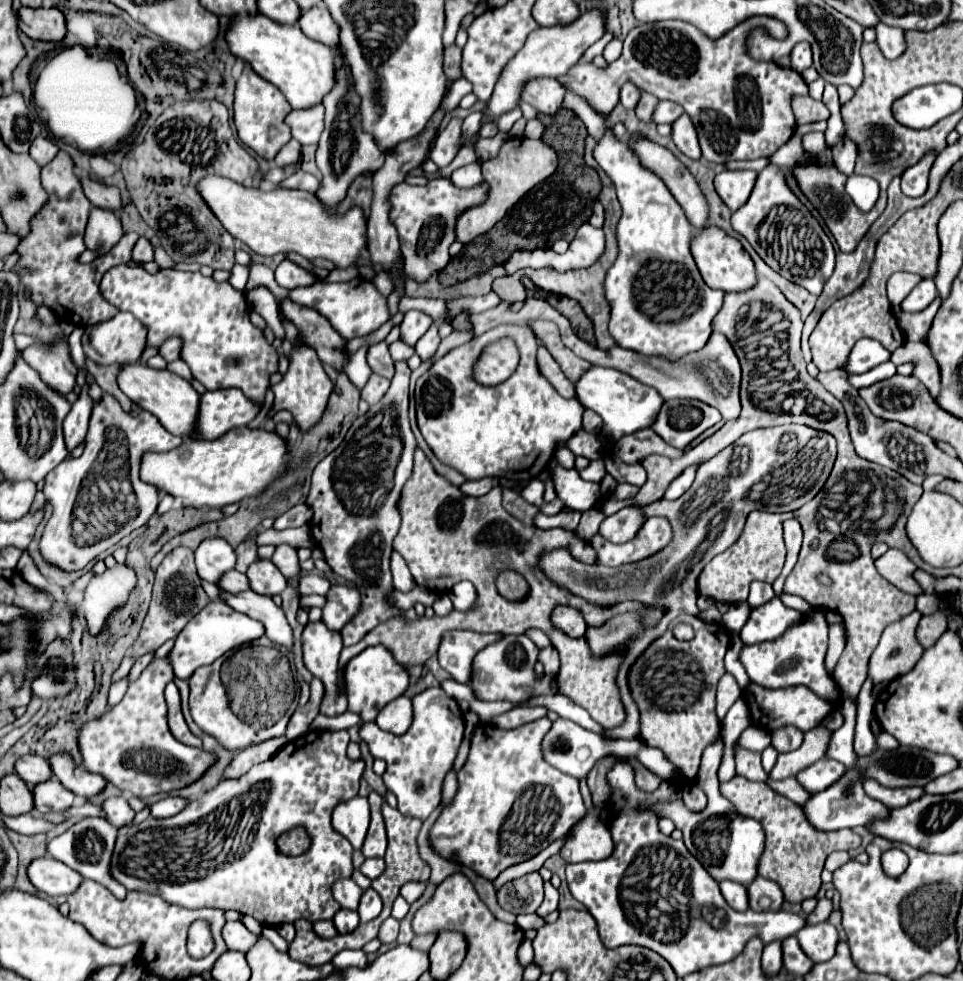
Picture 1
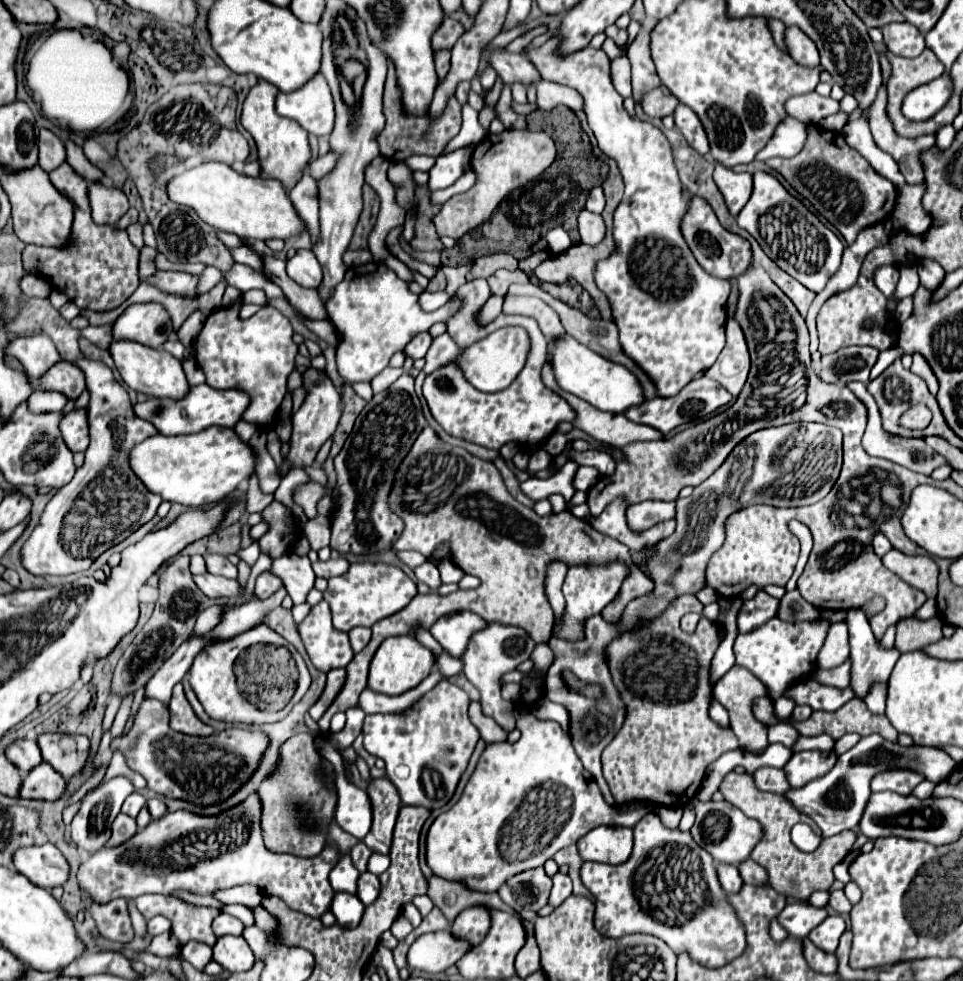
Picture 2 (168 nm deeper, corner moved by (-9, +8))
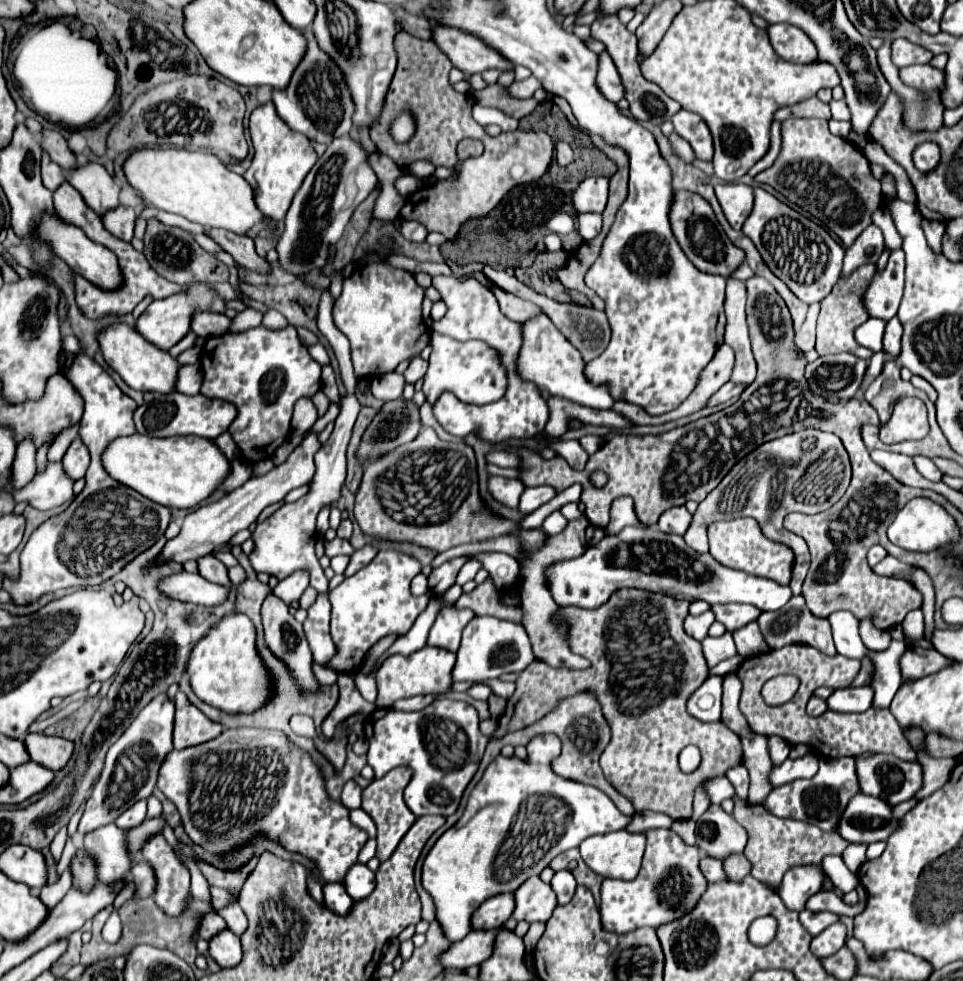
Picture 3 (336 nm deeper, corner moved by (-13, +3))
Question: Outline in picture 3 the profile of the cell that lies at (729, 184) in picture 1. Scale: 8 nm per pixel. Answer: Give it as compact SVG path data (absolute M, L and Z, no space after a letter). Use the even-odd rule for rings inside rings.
M722 182L714 186L718 202L734 230L740 230L744 220L752 212L752 202L754 202L754 192L752 186L746 184L734 184L734 182Z

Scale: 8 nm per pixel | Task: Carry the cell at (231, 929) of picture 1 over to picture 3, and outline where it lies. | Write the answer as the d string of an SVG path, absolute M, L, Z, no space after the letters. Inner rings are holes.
M204 914L200 920L202 928L200 928L200 938L204 940L212 940L216 934L220 934L222 930L226 930L226 920L218 914Z

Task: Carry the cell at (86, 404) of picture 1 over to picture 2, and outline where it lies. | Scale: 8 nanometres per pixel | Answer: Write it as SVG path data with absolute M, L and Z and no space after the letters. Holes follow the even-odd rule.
M78 409L78 411L70 411L68 415L64 415L64 419L60 421L60 429L62 429L62 439L66 441L66 447L72 453L78 451L86 451L88 447L88 421L86 421L86 409Z

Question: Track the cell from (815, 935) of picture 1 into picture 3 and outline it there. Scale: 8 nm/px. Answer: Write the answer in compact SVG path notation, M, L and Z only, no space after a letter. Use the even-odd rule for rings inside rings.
M836 922L830 928L826 928L822 934L812 938L810 950L814 952L814 956L826 958L830 954L836 954L844 946L844 942L846 942L846 926L842 922Z

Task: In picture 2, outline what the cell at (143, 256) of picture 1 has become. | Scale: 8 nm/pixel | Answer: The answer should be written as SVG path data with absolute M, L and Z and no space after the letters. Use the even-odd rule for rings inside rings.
M132 223L126 229L126 233L128 233L128 237L130 237L130 241L132 241L134 247L138 247L138 249L144 247L144 241L142 241L142 225L140 223Z

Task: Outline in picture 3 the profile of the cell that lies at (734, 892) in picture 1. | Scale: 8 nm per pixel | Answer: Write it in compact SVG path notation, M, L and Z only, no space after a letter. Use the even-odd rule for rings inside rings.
M702 858L702 872L706 874L706 880L708 882L724 882L728 880L726 878L726 872L724 872L724 866L722 866L722 860L718 858Z

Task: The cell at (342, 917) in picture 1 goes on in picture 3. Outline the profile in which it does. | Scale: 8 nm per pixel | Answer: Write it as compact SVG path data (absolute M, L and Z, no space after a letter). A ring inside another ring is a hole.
M338 882L324 884L324 904L328 910L332 910L338 916L346 916L354 908L354 900L348 896L346 888Z

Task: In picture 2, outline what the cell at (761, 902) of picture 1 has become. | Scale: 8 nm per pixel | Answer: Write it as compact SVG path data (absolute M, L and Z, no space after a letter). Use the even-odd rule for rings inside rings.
M752 859L742 861L742 865L738 865L738 871L740 871L742 881L748 883L748 885L762 885L762 883L768 883L766 871L764 871L758 863L754 863Z

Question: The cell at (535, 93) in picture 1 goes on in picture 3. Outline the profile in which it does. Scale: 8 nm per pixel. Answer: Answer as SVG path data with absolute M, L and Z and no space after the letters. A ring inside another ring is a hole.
M434 26L432 38L442 48L442 52L448 54L452 64L458 66L458 70L462 70L464 74L476 74L492 68L506 72L514 68L508 58L504 58L498 50L488 46L474 34L466 34L462 30L446 26Z

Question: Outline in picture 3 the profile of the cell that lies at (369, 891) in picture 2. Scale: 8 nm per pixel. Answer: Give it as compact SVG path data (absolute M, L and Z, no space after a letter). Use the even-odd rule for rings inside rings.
M354 864L346 876L346 882L344 882L348 894L358 902L362 898L368 898L374 888L376 888L376 882L374 882L374 872L364 866L364 864Z

